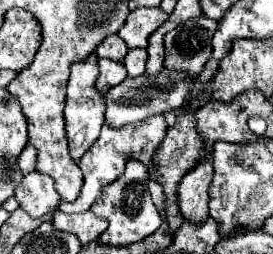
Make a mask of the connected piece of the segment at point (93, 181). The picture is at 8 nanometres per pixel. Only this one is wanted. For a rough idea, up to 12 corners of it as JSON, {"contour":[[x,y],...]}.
{"contour":[[163,116],[113,130],[79,160],[85,184],[59,210],[87,212],[123,174],[127,150],[157,174],[152,157],[166,133]]}

